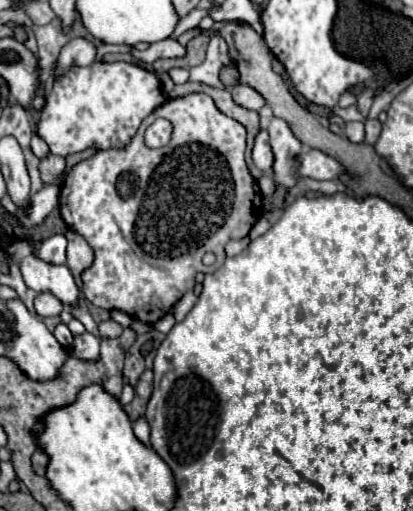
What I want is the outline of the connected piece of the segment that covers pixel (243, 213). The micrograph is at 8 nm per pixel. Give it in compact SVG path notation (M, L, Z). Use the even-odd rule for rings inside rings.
M187 94L181 98L169 98L149 114L127 146L101 150L89 160L75 164L61 184L59 208L65 224L81 234L95 250L93 264L81 272L85 298L93 306L123 310L139 322L155 324L187 290L195 286L195 276L199 272L215 272L225 262L225 240L239 240L249 234L261 216L261 190L255 186L255 178L249 174L245 164L245 128L233 118L221 114L207 94ZM157 118L165 118L173 124L171 140L163 148L147 148L143 132ZM139 194L143 208L159 208L159 236L163 236L159 240L159 260L149 254L137 254L123 238L113 216L113 208L139 208ZM207 252L217 256L211 268L201 262Z

